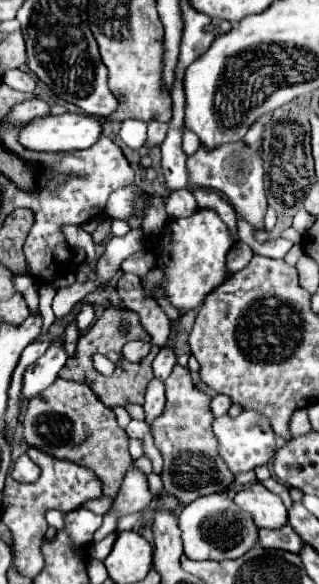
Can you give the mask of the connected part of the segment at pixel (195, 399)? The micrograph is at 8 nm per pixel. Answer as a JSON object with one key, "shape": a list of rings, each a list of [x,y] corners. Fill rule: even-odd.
{"shape":[[[180,363],[174,365],[172,375],[164,381],[166,404],[162,415],[150,423],[150,431],[158,451],[164,457],[164,469],[160,473],[164,481],[164,493],[178,499],[178,507],[172,509],[174,515],[192,503],[198,497],[226,493],[232,489],[234,473],[222,463],[218,455],[218,441],[212,433],[214,413],[210,411],[212,397],[204,391],[198,391],[192,383],[192,375],[188,367]]]}

